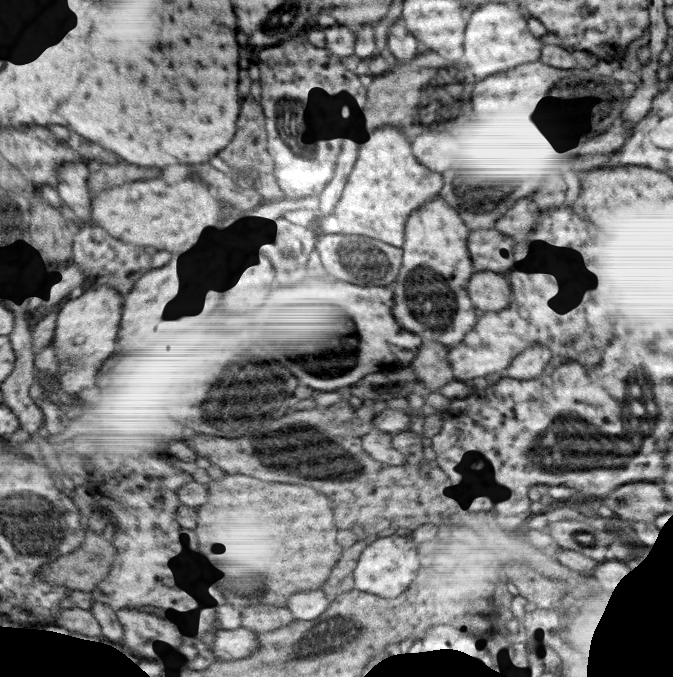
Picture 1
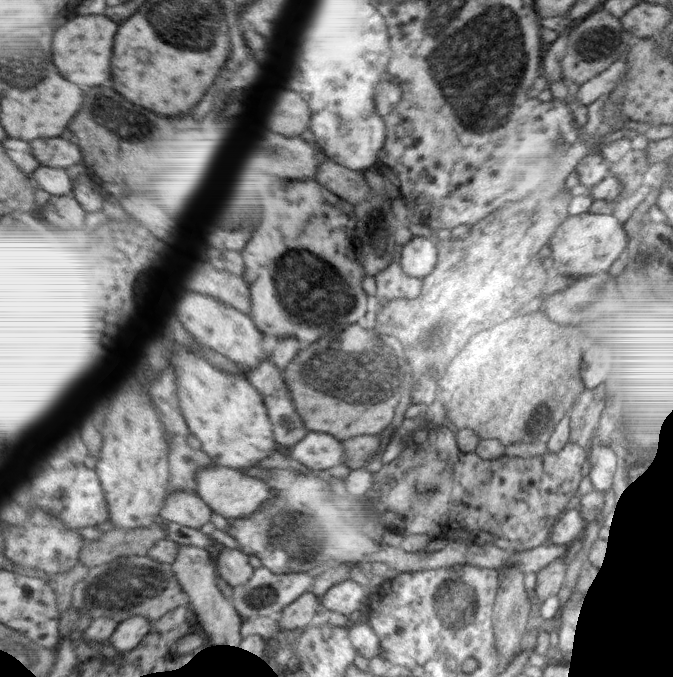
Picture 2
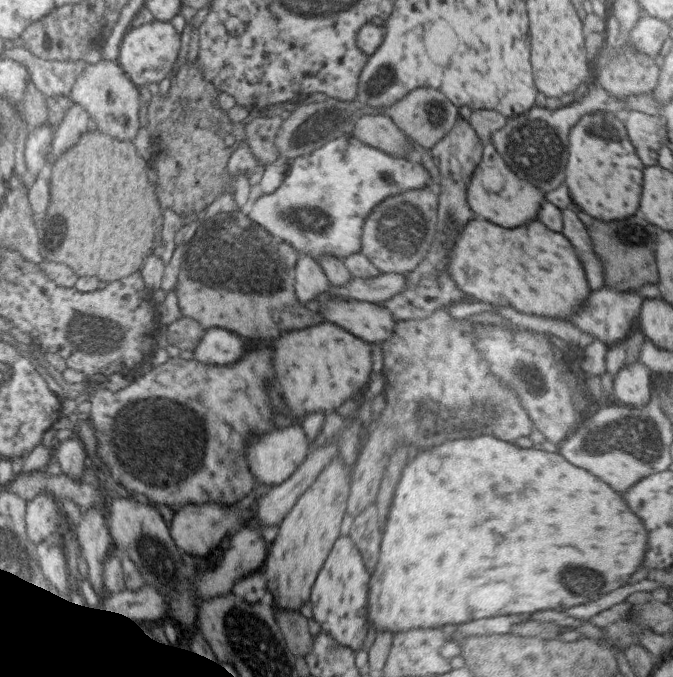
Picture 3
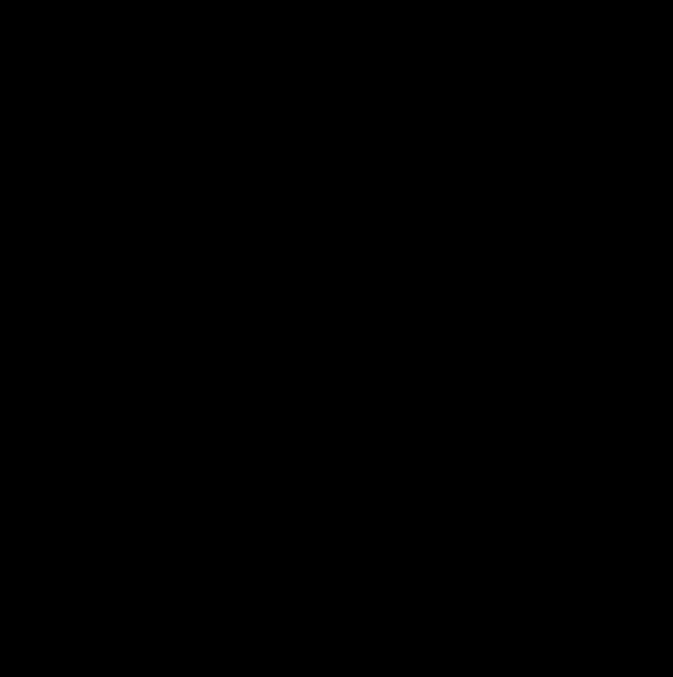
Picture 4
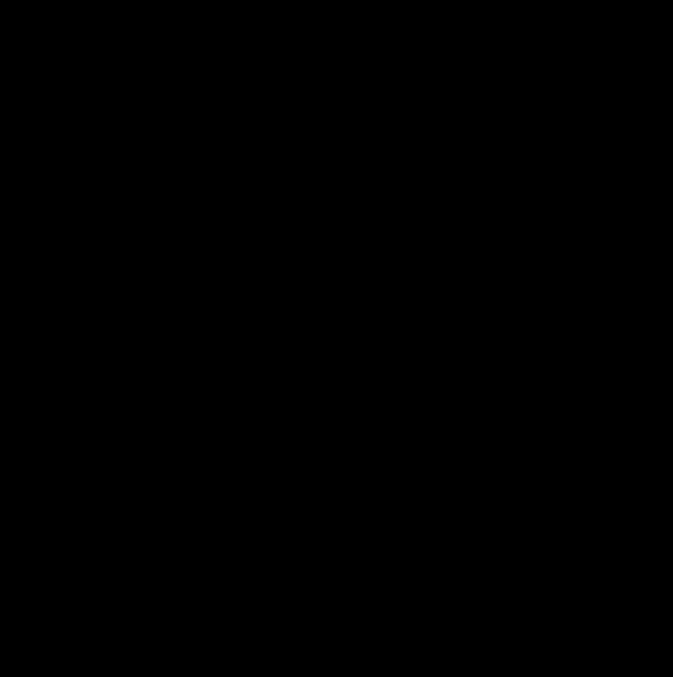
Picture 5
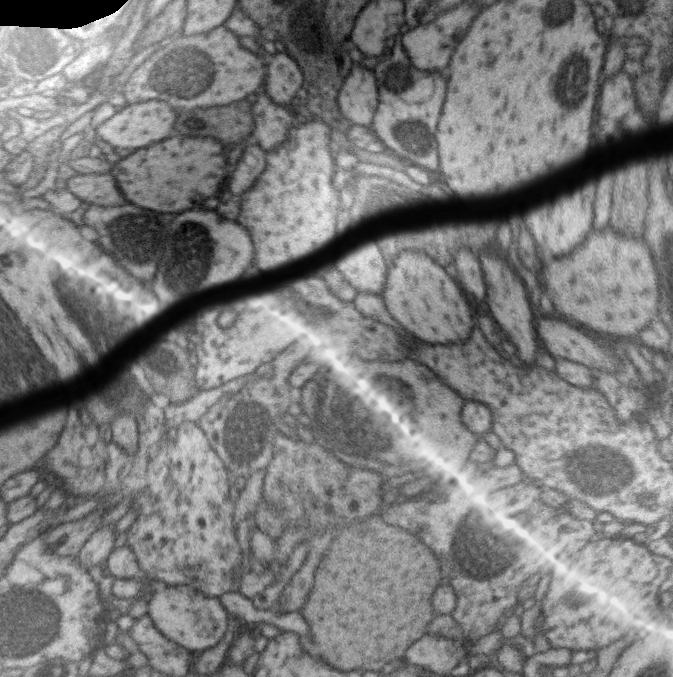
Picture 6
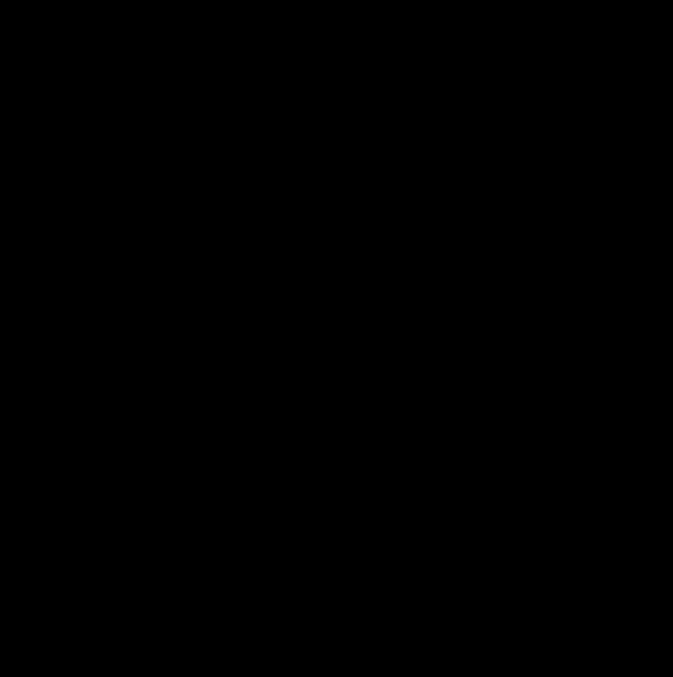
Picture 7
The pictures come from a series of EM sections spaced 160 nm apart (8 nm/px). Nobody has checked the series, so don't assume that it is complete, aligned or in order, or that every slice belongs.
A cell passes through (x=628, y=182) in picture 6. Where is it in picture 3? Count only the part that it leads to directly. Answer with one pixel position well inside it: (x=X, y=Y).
(x=295, y=630)

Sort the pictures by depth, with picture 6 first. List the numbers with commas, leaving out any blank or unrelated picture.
6, 3, 2, 1

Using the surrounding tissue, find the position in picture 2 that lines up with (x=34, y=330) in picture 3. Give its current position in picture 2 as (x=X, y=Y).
(x=468, y=531)

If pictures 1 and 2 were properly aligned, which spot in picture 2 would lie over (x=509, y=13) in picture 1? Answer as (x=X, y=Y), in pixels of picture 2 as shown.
(x=54, y=37)

